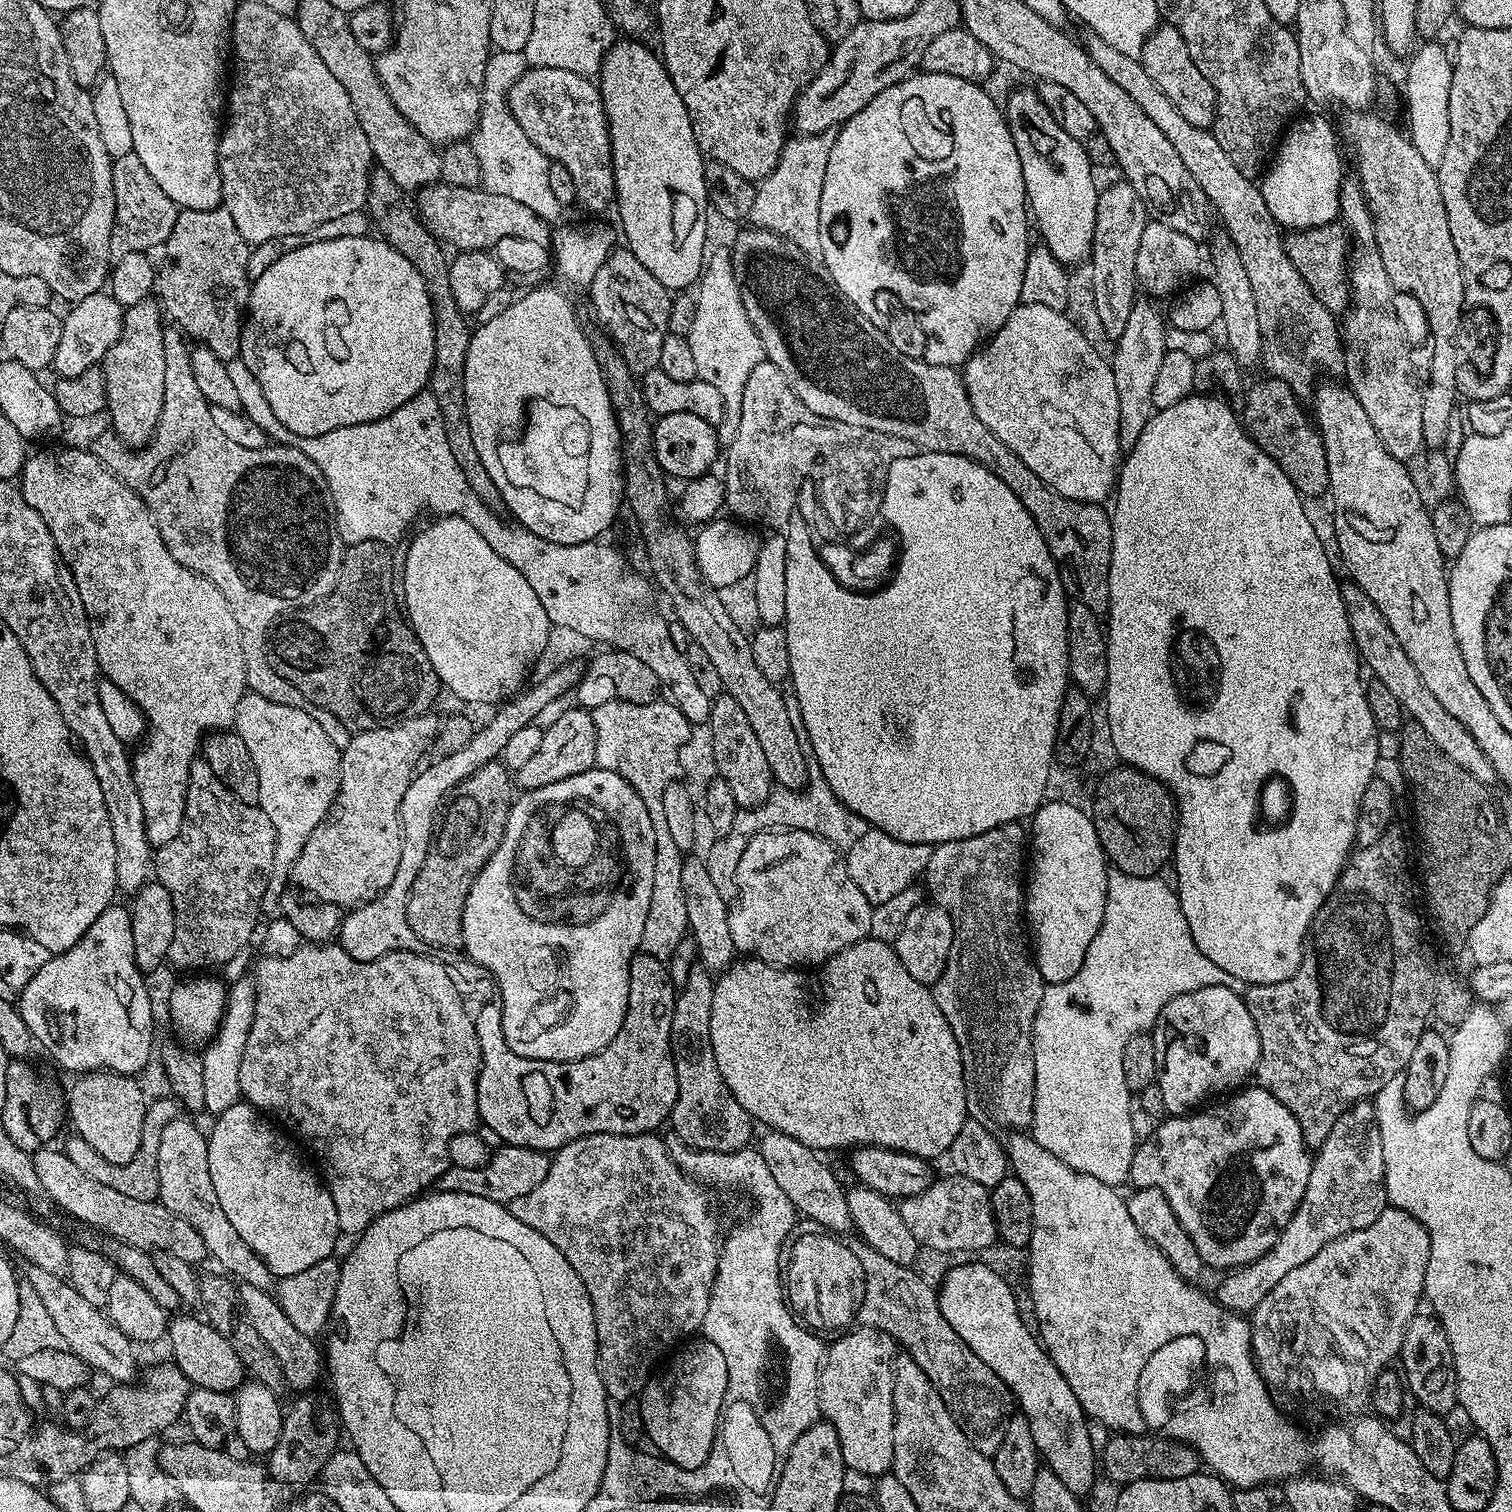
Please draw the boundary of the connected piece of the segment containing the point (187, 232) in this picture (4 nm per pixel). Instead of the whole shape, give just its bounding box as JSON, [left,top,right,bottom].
[158,206,250,362]

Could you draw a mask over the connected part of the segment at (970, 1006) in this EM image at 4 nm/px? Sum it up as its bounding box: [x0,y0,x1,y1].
[922,822,1046,1130]

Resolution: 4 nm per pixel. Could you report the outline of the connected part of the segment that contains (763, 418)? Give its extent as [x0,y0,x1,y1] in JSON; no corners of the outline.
[722,358,921,530]

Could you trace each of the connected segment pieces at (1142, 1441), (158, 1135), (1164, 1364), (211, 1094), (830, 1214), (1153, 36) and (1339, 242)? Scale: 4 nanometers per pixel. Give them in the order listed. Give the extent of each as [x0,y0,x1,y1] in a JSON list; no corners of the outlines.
[[1102,1434,1201,1486],[66,1094,182,1200],[1136,1335,1205,1432],[200,979,256,1117],[758,1132,852,1234],[1139,22,1216,129],[1284,222,1350,314]]

